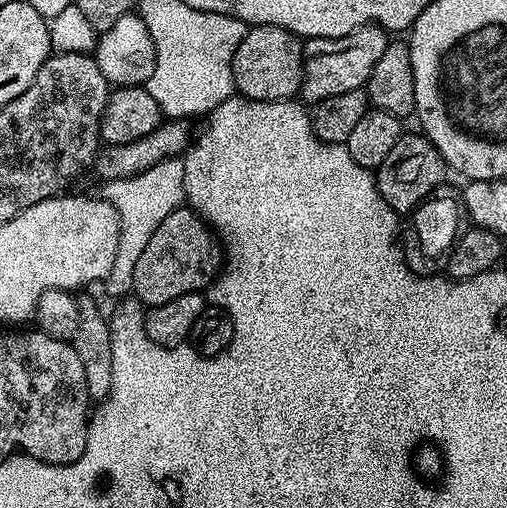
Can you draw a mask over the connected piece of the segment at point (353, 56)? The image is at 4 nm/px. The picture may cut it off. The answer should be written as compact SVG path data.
M364 24L362 28L356 28L354 32L339 38L315 36L306 39L305 76L301 80L300 99L306 105L316 106L335 94L365 88L371 78L371 70L375 70L375 62L379 62L390 42L390 33L376 24Z

